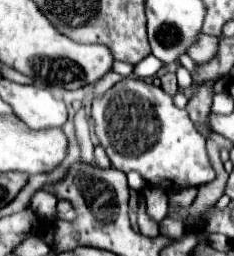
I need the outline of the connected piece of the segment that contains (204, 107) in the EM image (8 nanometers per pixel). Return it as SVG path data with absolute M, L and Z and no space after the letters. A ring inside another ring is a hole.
M209 79L205 81L197 91L195 95L189 99L187 103L187 113L193 121L201 121L201 123L207 123L207 115L211 111L211 101L213 101L213 83L215 79Z

